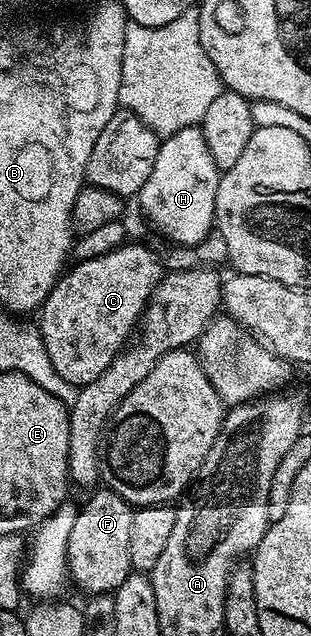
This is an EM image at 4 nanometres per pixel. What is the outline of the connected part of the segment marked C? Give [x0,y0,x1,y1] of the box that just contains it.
[36,244,163,388]

